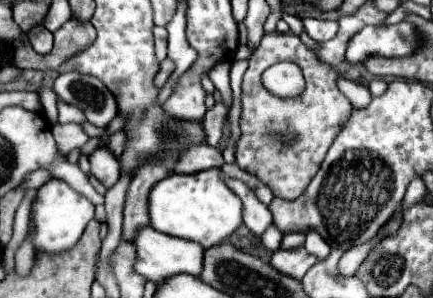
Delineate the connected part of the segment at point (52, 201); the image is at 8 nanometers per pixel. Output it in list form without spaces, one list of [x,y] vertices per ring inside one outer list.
[[[48,179],[38,189],[32,203],[32,213],[30,213],[28,235],[32,237],[34,251],[36,253],[62,253],[62,251],[72,249],[92,219],[94,219],[94,205],[84,195],[78,195],[68,183],[60,179]]]

